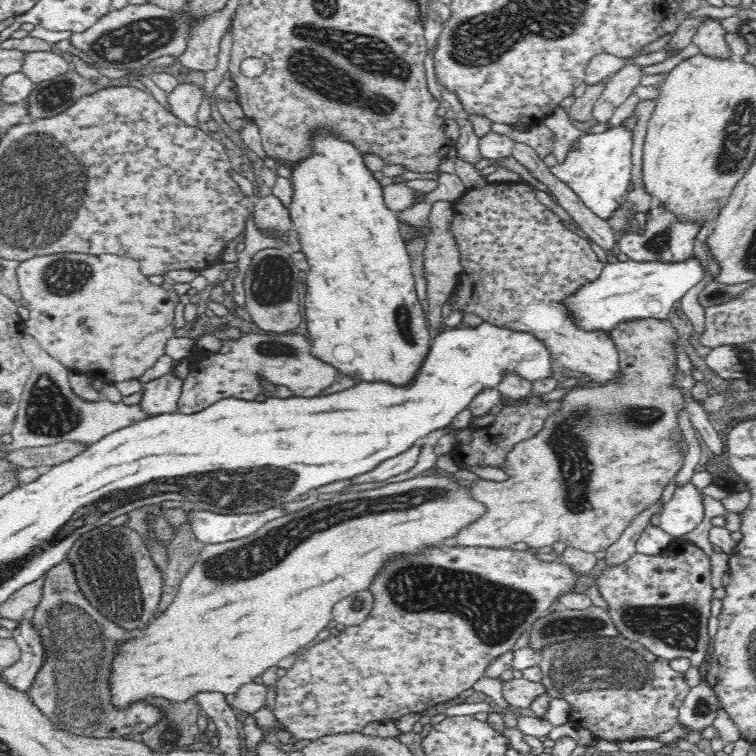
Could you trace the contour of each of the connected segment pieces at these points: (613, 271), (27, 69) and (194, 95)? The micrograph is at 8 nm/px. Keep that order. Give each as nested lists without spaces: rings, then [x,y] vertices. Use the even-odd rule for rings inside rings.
[[[690,255],[681,261],[618,261],[603,266],[600,276],[594,282],[582,286],[576,294],[566,298],[564,303],[572,309],[572,317],[582,329],[604,329],[610,332],[616,325],[628,318],[655,318],[668,320],[670,308],[704,278],[706,267]]]
[[[36,51],[26,54],[22,72],[36,84],[56,78],[70,70],[67,57],[53,51]]]
[[[178,83],[168,94],[171,112],[186,124],[196,126],[196,111],[202,102],[204,89],[195,83]]]

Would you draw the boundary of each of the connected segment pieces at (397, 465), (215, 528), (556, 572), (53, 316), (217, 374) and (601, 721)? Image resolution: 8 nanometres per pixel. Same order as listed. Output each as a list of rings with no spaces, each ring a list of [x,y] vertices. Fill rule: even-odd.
[[[416,444],[410,450],[384,460],[368,474],[362,474],[360,478],[352,478],[352,482],[354,484],[370,484],[370,482],[382,482],[382,480],[392,478],[392,476],[398,476],[398,474],[408,472],[413,466],[416,466],[418,457],[419,445]]]
[[[280,507],[253,513],[215,513],[199,510],[188,513],[190,527],[204,544],[240,540],[260,530],[267,522],[280,516]]]
[[[426,546],[422,552],[414,554],[398,554],[390,558],[380,572],[376,572],[376,578],[372,578],[372,584],[368,590],[374,596],[371,611],[367,617],[354,626],[345,626],[336,636],[329,636],[306,650],[298,654],[292,666],[287,668],[284,676],[277,678],[275,682],[276,697],[273,702],[273,713],[280,729],[289,732],[298,740],[314,740],[331,734],[352,734],[352,732],[361,732],[362,728],[372,722],[388,722],[400,718],[405,714],[420,713],[426,708],[436,706],[441,702],[457,698],[465,690],[473,687],[477,678],[484,675],[484,669],[488,666],[490,660],[510,651],[517,640],[522,636],[525,630],[530,630],[533,623],[540,617],[547,615],[547,608],[551,602],[558,596],[562,596],[574,590],[576,586],[579,590],[589,579],[581,578],[578,580],[578,574],[566,566],[560,560],[553,562],[542,562],[529,552],[520,552],[510,548],[490,548],[481,546]]]
[[[80,252],[36,255],[18,265],[17,281],[21,295],[29,304],[29,320],[23,321],[25,332],[36,338],[46,353],[59,360],[64,367],[76,368],[87,375],[101,379],[104,383],[116,384],[117,382],[142,377],[165,354],[166,342],[168,342],[169,338],[174,337],[175,331],[172,328],[176,303],[173,301],[172,295],[164,286],[150,282],[148,276],[143,273],[142,268],[139,266],[139,262],[136,262],[133,258],[110,253],[95,255]]]
[[[293,332],[248,333],[242,334],[237,341],[222,338],[218,354],[197,350],[191,355],[192,370],[184,380],[177,408],[182,414],[200,412],[214,402],[230,396],[254,400],[254,396],[260,394],[260,386],[256,382],[259,376],[264,376],[274,384],[288,386],[296,396],[316,396],[338,380],[338,370],[312,354],[312,340]]]
[[[622,636],[592,637],[566,643],[550,643],[539,650],[539,667],[543,673],[541,684],[551,699],[560,698],[570,705],[569,722],[589,730],[602,740],[634,740],[650,738],[658,740],[663,732],[670,730],[679,720],[679,708],[684,697],[691,689],[684,679],[684,674],[675,672],[669,661],[654,656],[640,643]]]

